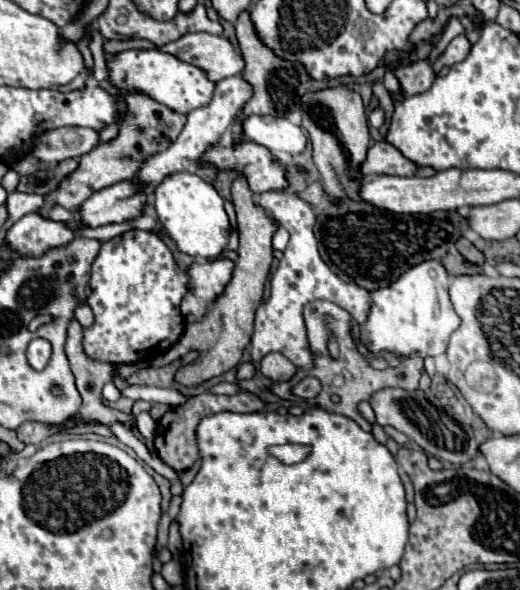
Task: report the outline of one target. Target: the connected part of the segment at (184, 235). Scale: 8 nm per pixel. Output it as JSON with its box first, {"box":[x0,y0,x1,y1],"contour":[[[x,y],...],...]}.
{"box":[153,173,231,259],"contour":[[[173,173],[161,181],[153,193],[157,217],[167,231],[167,235],[177,243],[177,247],[199,259],[215,259],[229,243],[231,223],[225,213],[223,197],[217,189],[193,173]]]}

